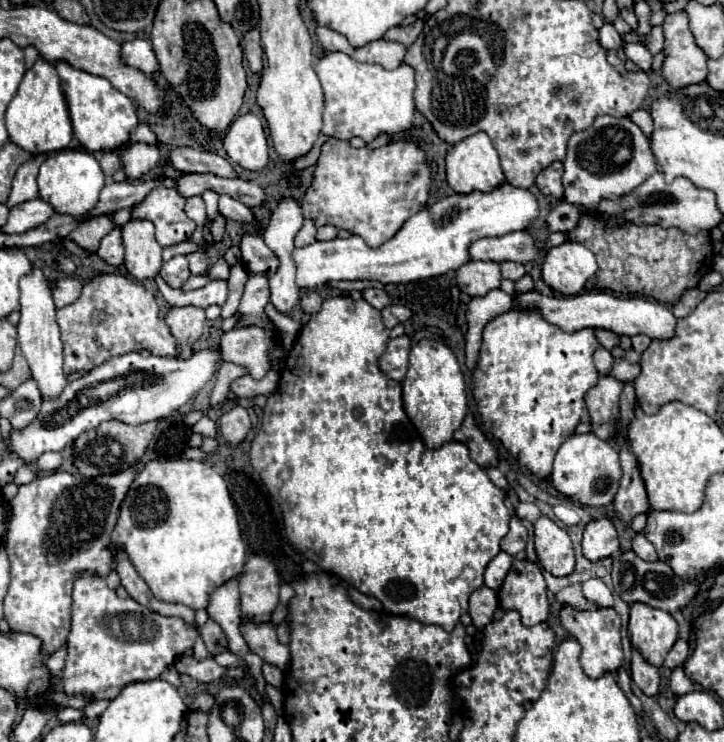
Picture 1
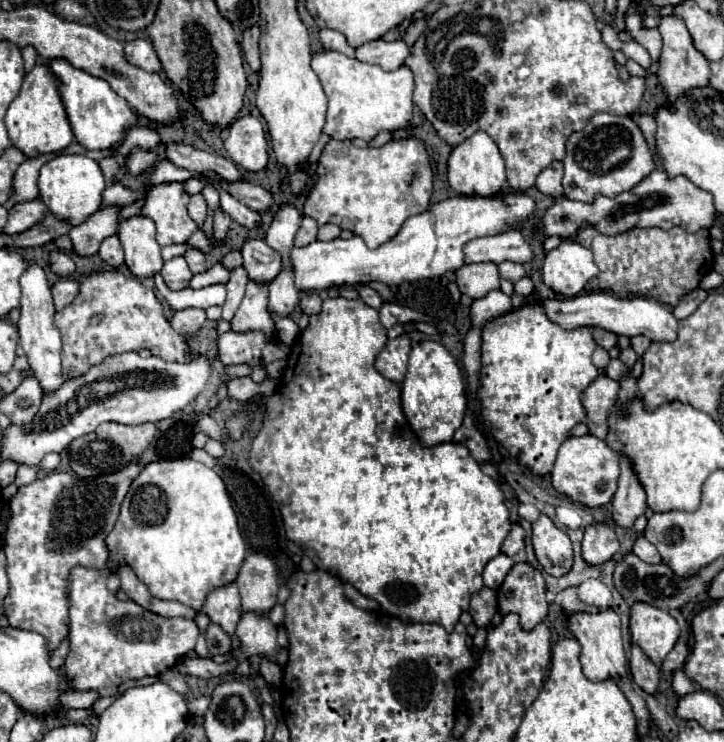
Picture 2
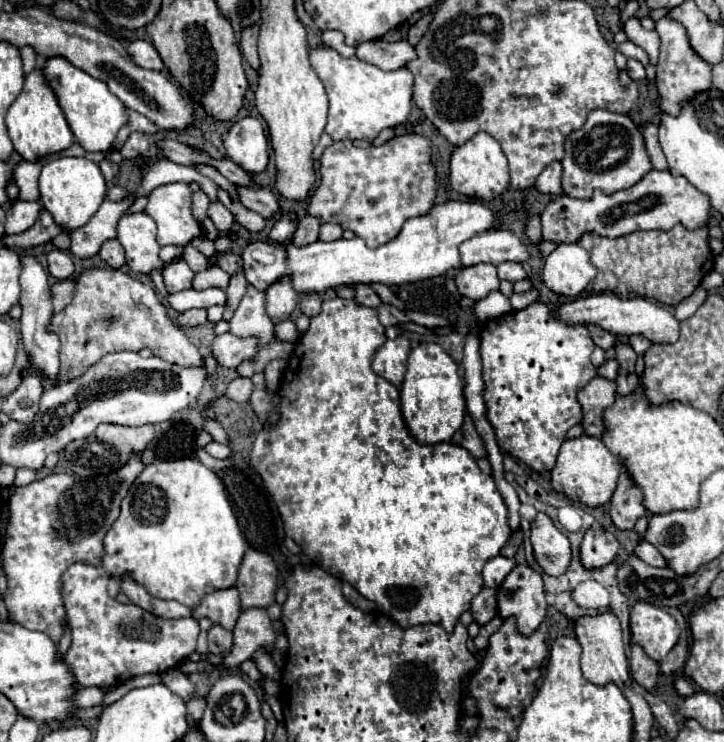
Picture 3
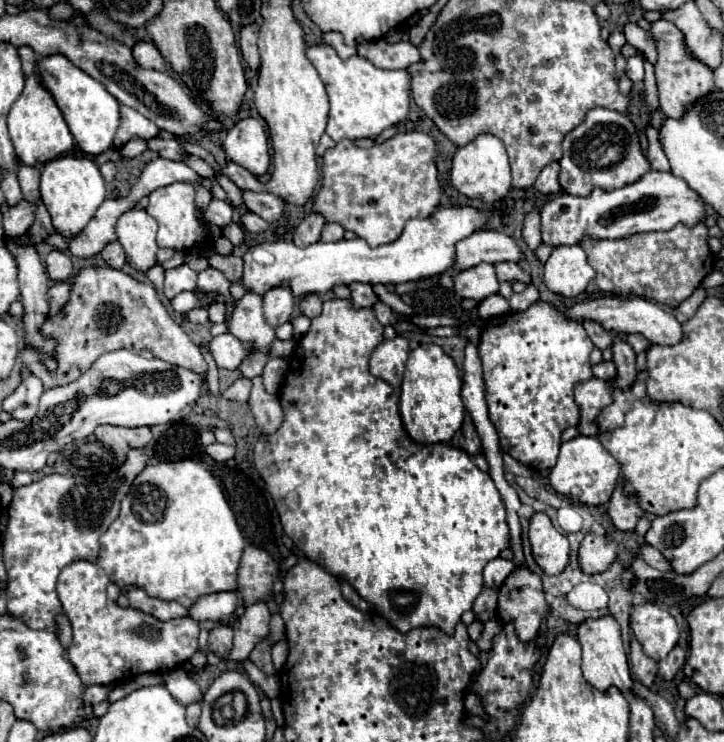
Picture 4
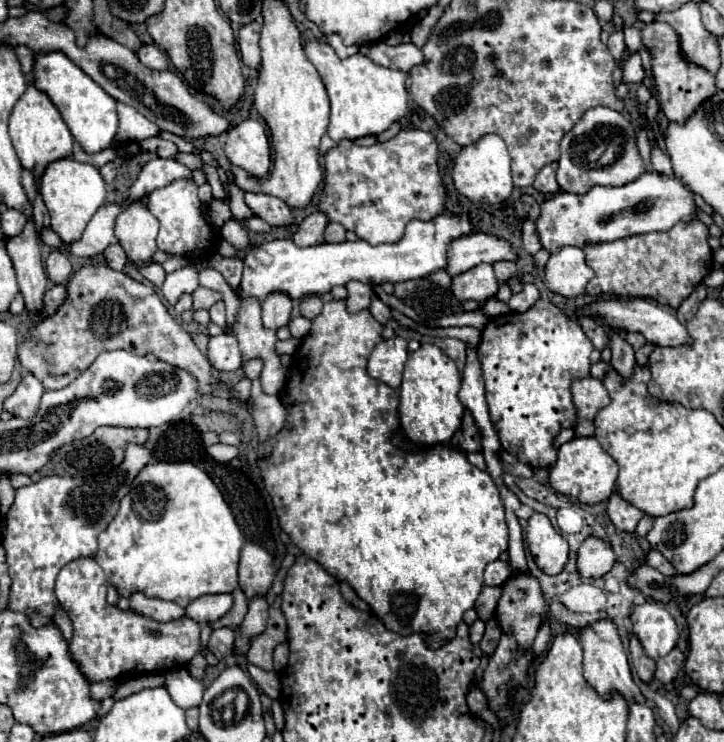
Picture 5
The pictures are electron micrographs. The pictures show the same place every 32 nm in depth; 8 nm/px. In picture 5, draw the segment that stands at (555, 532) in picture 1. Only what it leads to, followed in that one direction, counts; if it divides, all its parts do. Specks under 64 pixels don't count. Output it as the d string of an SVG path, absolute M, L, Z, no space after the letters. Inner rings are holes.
M534 512L528 518L526 540L530 554L534 556L534 562L542 572L546 574L562 572L568 560L568 542L562 534L558 534L552 528L548 516Z

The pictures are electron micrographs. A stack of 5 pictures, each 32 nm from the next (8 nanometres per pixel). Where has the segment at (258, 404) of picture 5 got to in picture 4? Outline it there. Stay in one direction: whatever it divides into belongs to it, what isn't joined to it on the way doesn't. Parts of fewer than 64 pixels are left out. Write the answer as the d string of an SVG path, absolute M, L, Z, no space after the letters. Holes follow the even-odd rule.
M260 376L256 380L252 380L252 394L250 394L248 404L250 404L252 416L256 420L260 434L266 436L266 434L274 434L280 428L280 424L284 420L284 410L276 396L270 396L268 392L264 392L264 388L258 388L258 386L262 386Z

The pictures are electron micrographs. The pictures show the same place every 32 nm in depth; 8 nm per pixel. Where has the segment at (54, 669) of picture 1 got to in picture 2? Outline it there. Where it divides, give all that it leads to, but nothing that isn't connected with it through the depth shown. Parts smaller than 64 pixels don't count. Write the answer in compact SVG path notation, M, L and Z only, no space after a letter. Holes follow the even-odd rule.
M68 636L60 642L60 646L54 650L54 654L52 654L52 660L50 660L50 664L52 666L62 666L64 664L64 658L66 658L66 654L68 654L68 646L70 646L70 640L68 640Z

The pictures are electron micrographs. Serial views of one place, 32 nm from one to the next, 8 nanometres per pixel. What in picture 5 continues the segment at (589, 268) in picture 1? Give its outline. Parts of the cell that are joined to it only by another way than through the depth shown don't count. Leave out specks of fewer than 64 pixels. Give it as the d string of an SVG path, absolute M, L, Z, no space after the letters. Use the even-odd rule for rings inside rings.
M564 246L560 252L552 254L546 268L546 286L560 296L576 298L584 294L586 284L594 278L592 268L584 262L584 250L576 246Z

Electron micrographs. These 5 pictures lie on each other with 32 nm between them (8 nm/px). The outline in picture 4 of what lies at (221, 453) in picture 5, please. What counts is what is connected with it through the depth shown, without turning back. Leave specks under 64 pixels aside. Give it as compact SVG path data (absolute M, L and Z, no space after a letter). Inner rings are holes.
M216 442L216 444L206 446L206 454L212 456L216 462L226 462L226 460L234 458L236 448L234 448L234 446L226 446L226 444L218 444L218 442Z

